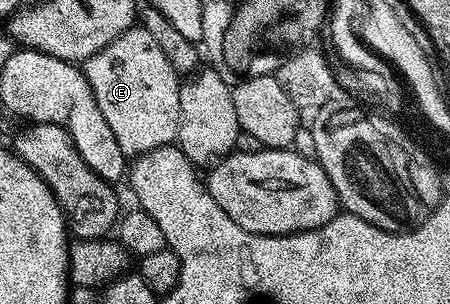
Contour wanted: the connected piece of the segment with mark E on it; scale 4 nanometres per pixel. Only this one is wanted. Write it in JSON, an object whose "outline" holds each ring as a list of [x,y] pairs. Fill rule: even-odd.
{"outline":[[[134,25],[124,31],[87,59],[83,70],[99,111],[126,158],[137,158],[151,149],[170,146],[176,140],[181,77],[145,27]]]}

